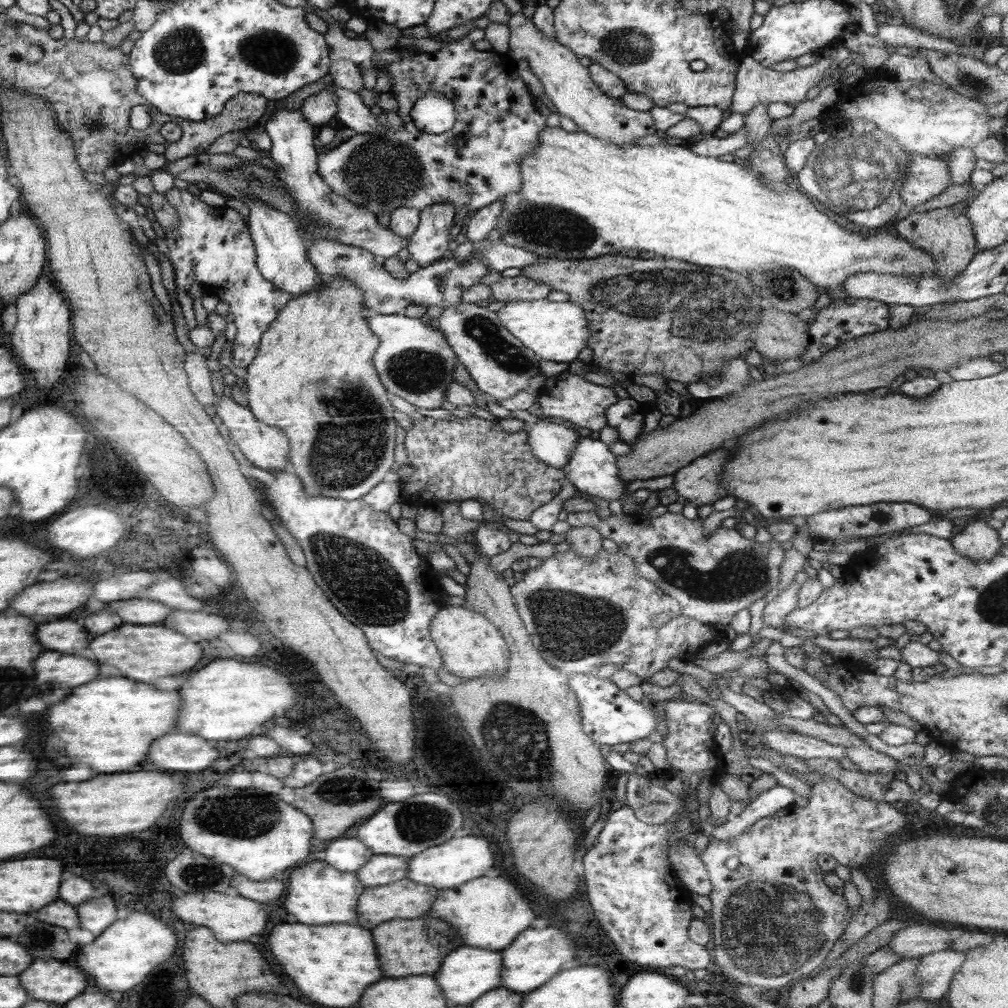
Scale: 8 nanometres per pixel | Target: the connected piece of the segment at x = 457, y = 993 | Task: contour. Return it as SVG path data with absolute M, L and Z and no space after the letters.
M460 946L450 956L444 958L440 970L436 972L436 980L442 986L442 992L446 994L446 998L450 1000L450 1006L452 1004L468 1006L476 998L480 998L482 994L486 994L488 990L494 990L494 988L501 986L502 965L501 952L482 950L482 948L470 948L470 946Z

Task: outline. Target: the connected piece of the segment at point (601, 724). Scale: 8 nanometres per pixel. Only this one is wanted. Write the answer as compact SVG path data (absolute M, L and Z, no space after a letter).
M596 673L568 674L569 687L574 691L582 715L582 726L585 733L599 745L622 744L634 742L650 736L654 730L661 730L662 718L656 709L656 704L648 701L637 702L626 690L618 689L609 679L595 677Z

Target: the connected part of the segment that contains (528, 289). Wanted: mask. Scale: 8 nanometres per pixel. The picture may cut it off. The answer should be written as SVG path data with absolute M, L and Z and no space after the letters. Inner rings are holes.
M514 276L514 278L502 277L490 286L492 297L500 302L534 301L548 297L552 288L546 284L540 284L538 280L532 280L528 276Z

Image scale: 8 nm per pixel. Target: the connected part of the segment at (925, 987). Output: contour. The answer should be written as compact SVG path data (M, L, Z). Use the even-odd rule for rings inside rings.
M950 948L920 957L915 972L921 982L917 998L934 1001L946 995L954 975L964 961L963 952L956 952Z

